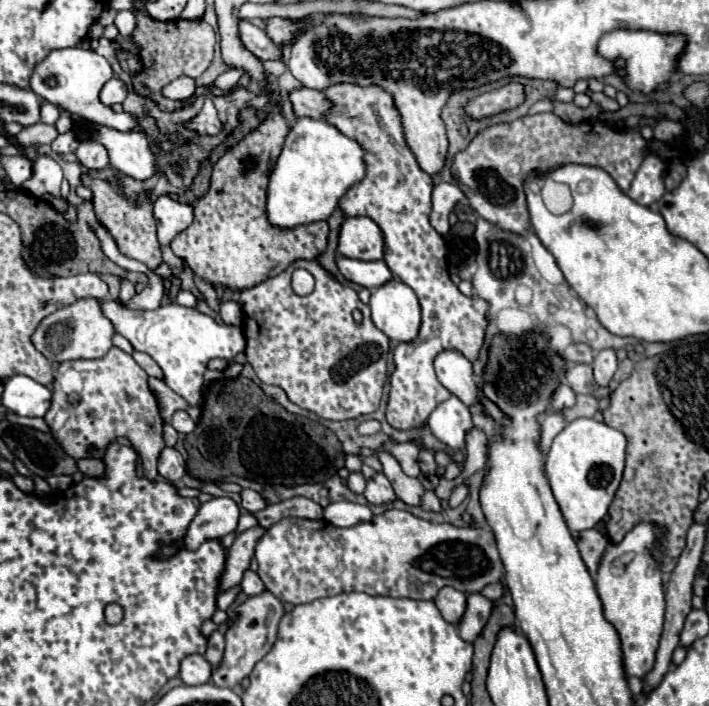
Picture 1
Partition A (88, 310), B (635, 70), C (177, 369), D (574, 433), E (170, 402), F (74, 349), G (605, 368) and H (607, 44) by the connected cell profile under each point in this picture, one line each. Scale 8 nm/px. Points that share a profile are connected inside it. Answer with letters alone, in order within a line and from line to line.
A F
B H
C
D
E
G

